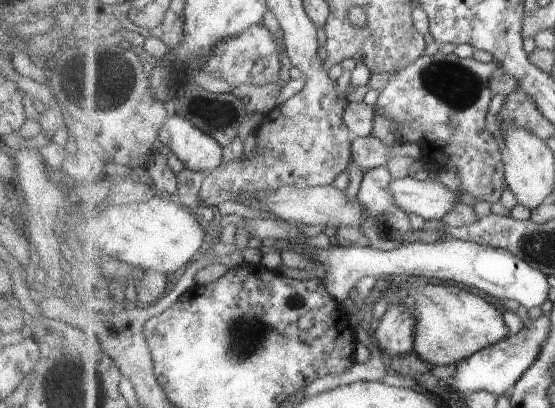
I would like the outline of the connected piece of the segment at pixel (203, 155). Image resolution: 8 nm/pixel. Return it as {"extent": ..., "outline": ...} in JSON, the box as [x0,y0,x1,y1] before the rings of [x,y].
{"extent":[159,116,223,173],"outline":[[[184,116],[170,117],[162,126],[159,140],[188,170],[209,173],[222,164],[223,146]]]}

